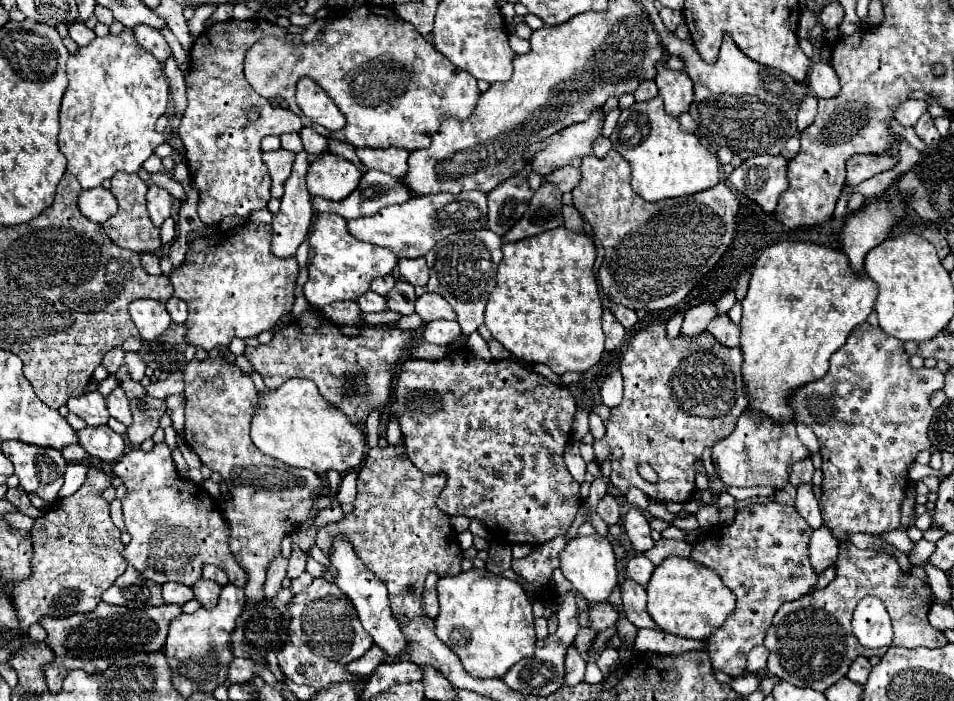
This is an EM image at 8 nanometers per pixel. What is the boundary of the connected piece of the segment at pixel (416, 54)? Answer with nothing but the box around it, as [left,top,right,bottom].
[244,2,480,152]

